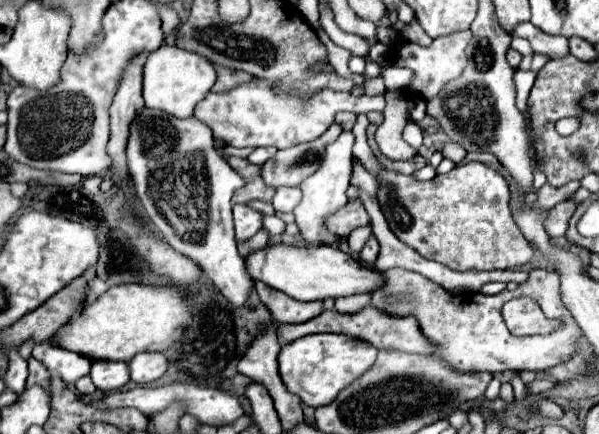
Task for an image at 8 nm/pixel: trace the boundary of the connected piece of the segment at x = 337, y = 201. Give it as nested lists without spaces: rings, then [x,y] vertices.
[[[341,132],[341,136],[333,142],[327,144],[325,148],[325,156],[321,162],[321,168],[309,176],[305,182],[301,182],[301,190],[303,190],[303,200],[301,204],[293,210],[295,218],[297,218],[297,226],[299,226],[299,234],[301,238],[311,244],[311,246],[319,246],[319,244],[339,244],[341,236],[335,236],[327,230],[325,220],[329,216],[333,216],[337,210],[341,210],[343,206],[347,206],[349,198],[347,198],[347,188],[349,188],[349,180],[351,180],[351,170],[353,170],[353,134],[351,132]]]

